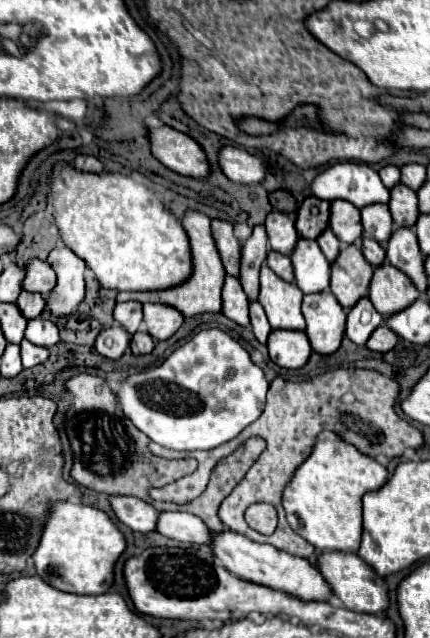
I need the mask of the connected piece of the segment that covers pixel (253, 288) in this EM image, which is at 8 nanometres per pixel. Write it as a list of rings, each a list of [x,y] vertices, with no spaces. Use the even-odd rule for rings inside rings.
[[[255,225],[247,241],[241,243],[241,271],[239,281],[249,299],[257,299],[259,293],[259,267],[267,257],[267,233],[263,225]]]

